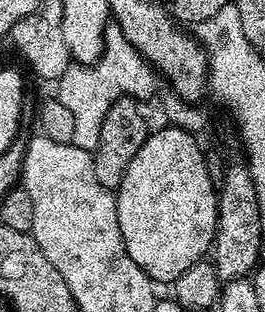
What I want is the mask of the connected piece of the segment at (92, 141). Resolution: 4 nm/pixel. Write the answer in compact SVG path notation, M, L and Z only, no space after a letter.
M109 20L104 26L104 51L100 53L97 62L91 62L88 66L69 64L66 72L58 79L58 97L70 113L74 115L74 136L71 143L83 150L96 151L98 148L98 135L102 132L102 120L106 120L106 112L119 98L134 98L143 100L148 98L156 90L156 78L153 67L149 66L126 40L122 28Z

